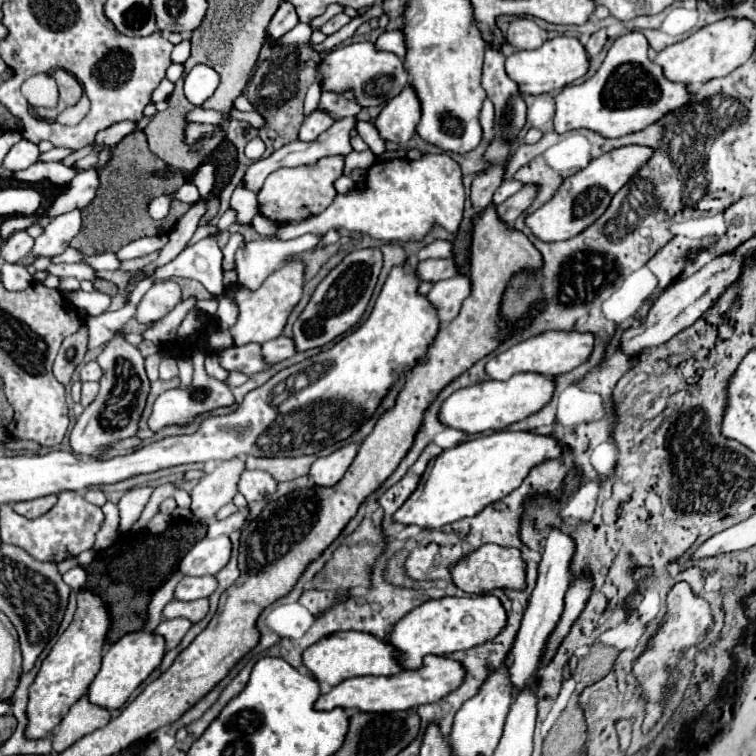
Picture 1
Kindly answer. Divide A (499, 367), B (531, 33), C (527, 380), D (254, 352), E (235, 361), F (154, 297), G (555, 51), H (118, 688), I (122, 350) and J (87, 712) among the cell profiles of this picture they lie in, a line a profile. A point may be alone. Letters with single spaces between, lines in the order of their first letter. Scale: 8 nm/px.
A
B
C
D E
F
G
H
I
J

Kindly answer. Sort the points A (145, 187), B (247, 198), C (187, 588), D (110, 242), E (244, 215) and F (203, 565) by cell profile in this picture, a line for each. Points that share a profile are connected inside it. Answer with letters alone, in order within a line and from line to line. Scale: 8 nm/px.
A D
B E
C
F

